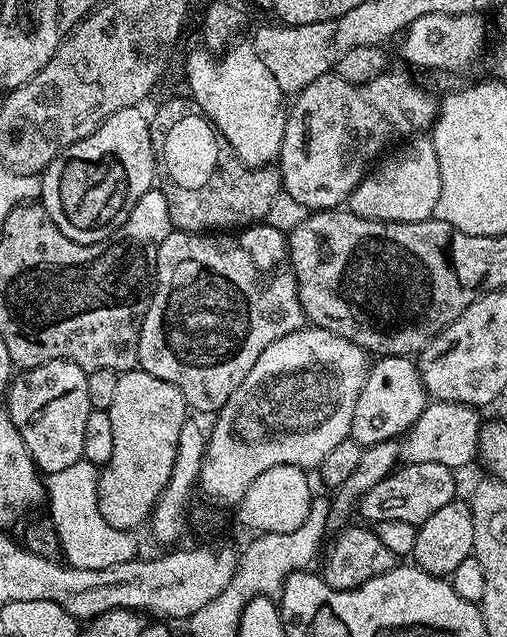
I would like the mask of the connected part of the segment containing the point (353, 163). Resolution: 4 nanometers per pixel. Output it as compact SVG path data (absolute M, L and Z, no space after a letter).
M394 69L382 71L368 83L350 83L333 73L322 75L317 77L317 81L313 81L313 85L294 96L292 103L295 104L290 104L289 107L277 170L285 195L303 207L311 207L307 209L335 209L346 204L353 189L363 180L372 164L392 144L404 137L415 137L426 132L434 124L439 113L437 99L425 88L418 87L405 72Z

